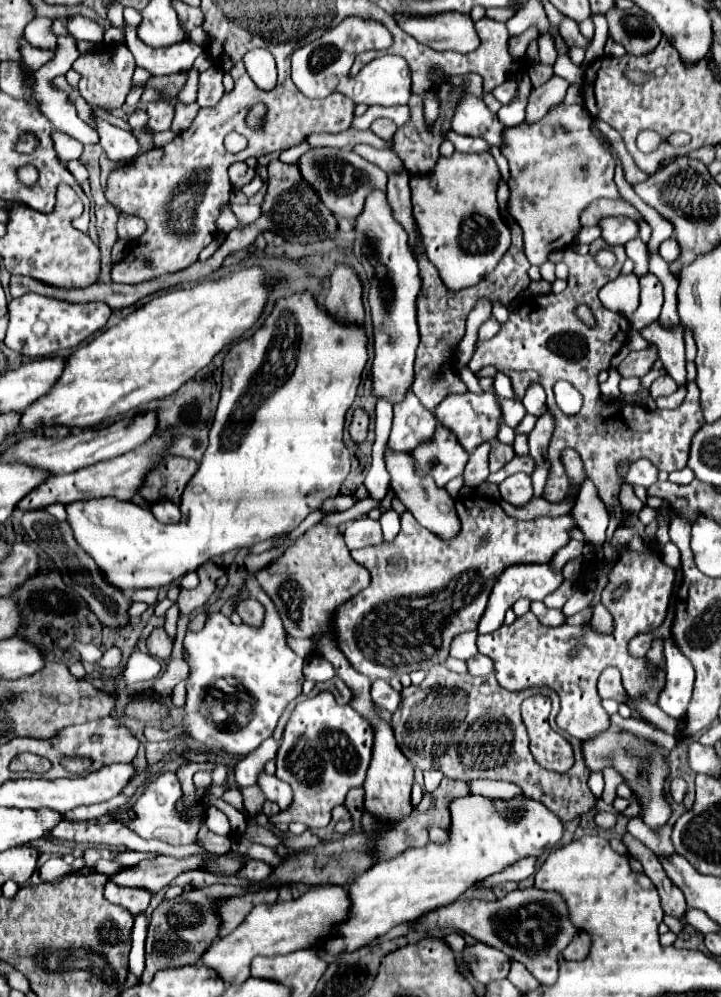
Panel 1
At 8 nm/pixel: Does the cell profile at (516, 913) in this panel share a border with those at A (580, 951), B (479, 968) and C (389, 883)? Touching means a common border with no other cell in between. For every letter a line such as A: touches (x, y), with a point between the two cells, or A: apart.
A: touches (568, 944)
B: touches (495, 949)
C: touches (432, 910)

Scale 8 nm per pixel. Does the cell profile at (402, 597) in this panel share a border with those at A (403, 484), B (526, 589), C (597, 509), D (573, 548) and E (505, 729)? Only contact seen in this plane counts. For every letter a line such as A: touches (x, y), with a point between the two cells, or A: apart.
A: touches (433, 532)
B: touches (517, 564)
C: touches (573, 518)
D: touches (559, 550)
E: touches (434, 665)

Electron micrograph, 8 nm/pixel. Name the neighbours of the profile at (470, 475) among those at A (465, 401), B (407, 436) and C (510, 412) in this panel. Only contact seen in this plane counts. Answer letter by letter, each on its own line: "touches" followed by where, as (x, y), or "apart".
A: touches (480, 444)
B: apart
C: apart

